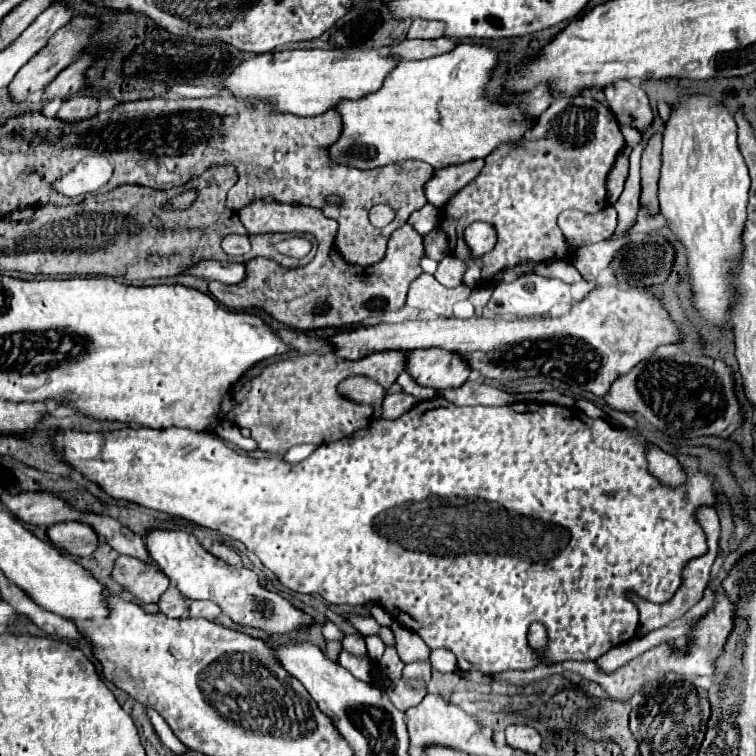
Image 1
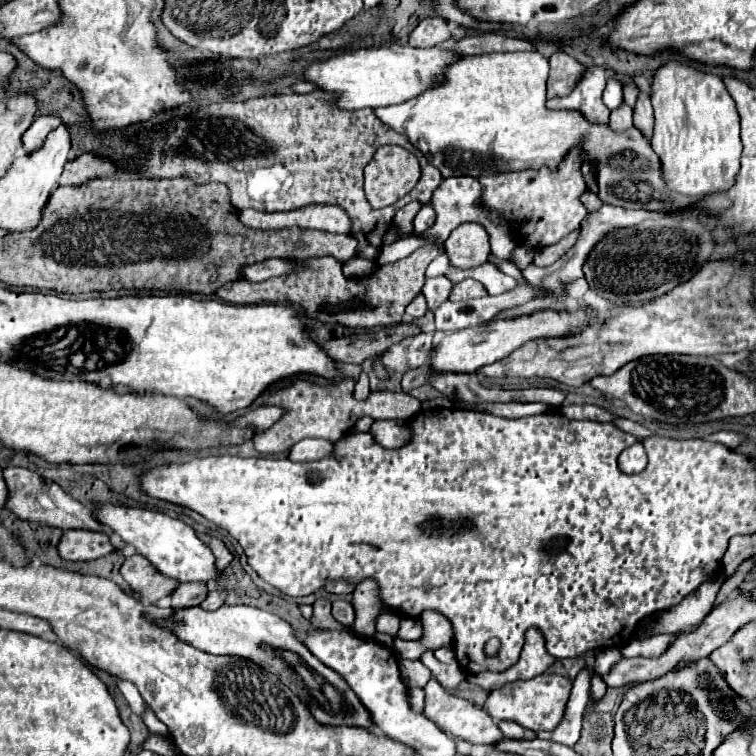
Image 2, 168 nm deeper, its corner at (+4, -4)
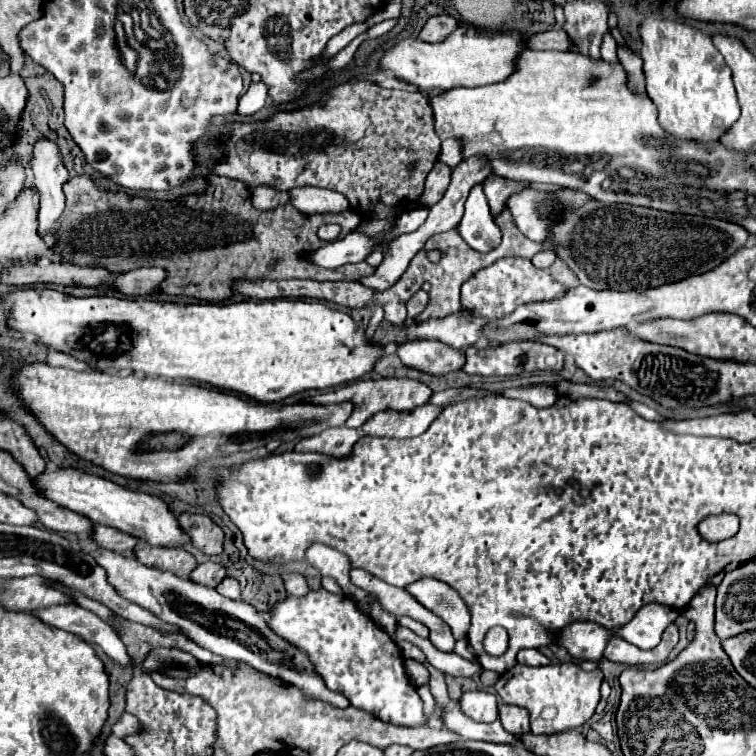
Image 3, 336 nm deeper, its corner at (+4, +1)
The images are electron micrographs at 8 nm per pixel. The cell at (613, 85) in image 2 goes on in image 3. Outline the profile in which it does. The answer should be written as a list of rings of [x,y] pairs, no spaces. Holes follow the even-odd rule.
[[[609,32],[605,34],[603,46],[601,46],[601,58],[607,60],[609,64],[619,64],[619,58],[617,58],[617,42],[615,42],[615,38]]]

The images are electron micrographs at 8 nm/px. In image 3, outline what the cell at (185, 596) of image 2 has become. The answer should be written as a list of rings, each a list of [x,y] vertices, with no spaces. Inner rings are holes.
[[[205,562],[205,564],[199,564],[191,574],[189,574],[189,580],[201,584],[201,586],[207,586],[207,588],[215,588],[219,584],[219,580],[225,578],[225,568],[217,562]]]

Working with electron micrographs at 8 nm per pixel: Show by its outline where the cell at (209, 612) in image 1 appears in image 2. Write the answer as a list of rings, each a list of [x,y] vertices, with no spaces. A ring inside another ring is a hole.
[[[213,589],[213,591],[209,591],[209,595],[207,595],[207,599],[201,603],[201,607],[203,609],[217,609],[217,607],[221,607],[225,603],[225,597],[221,595],[221,591],[217,591],[217,589]]]

